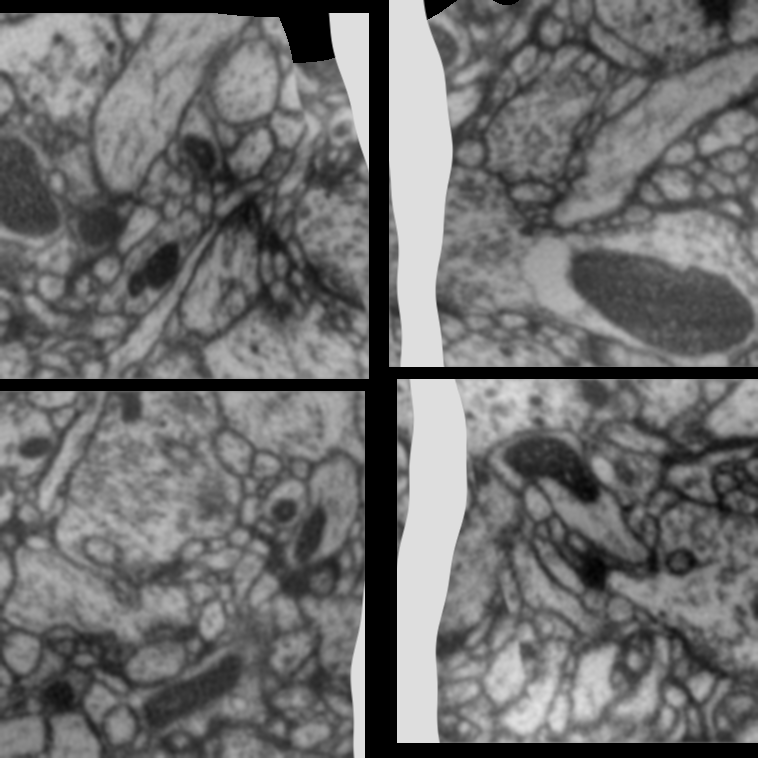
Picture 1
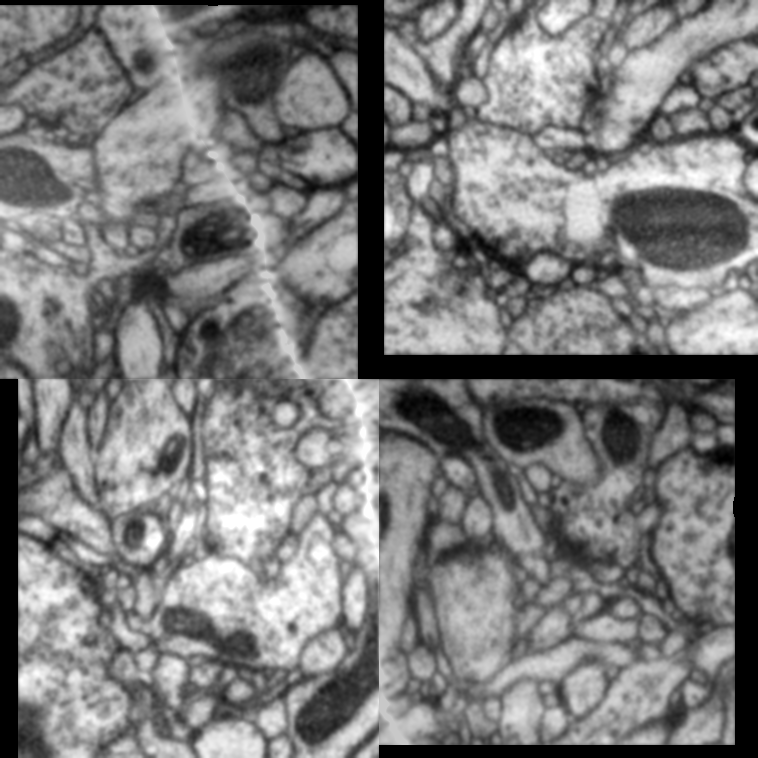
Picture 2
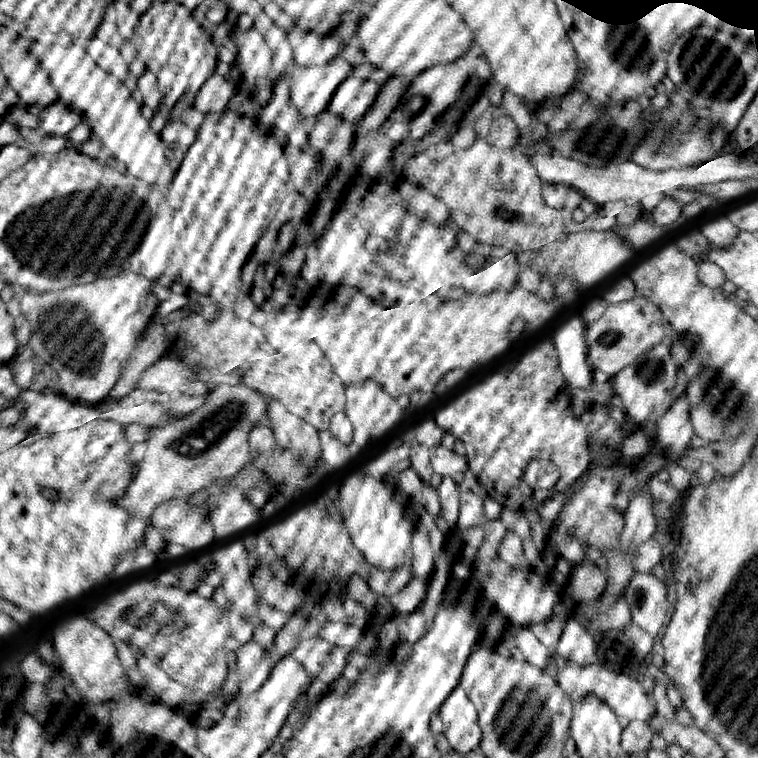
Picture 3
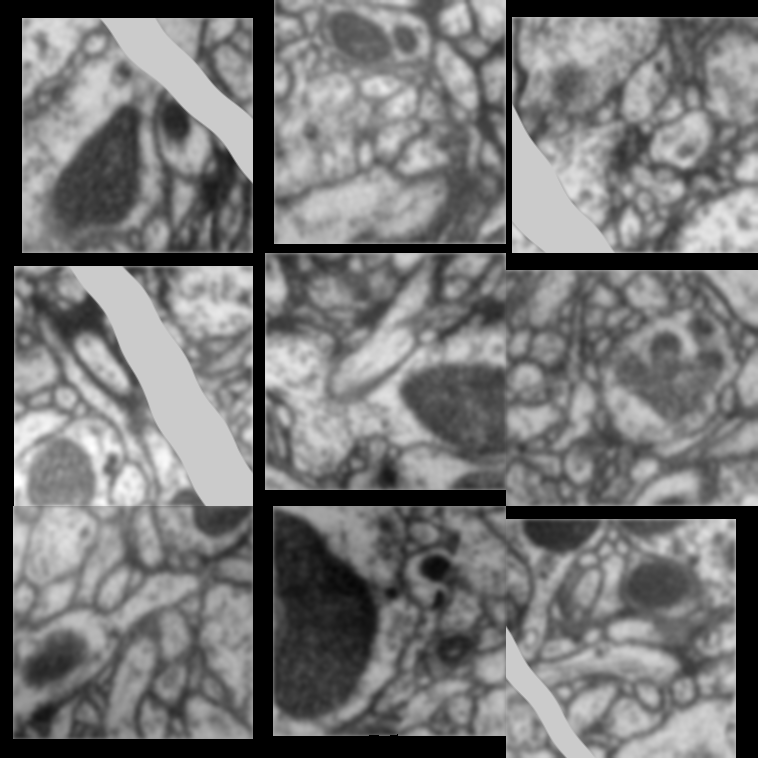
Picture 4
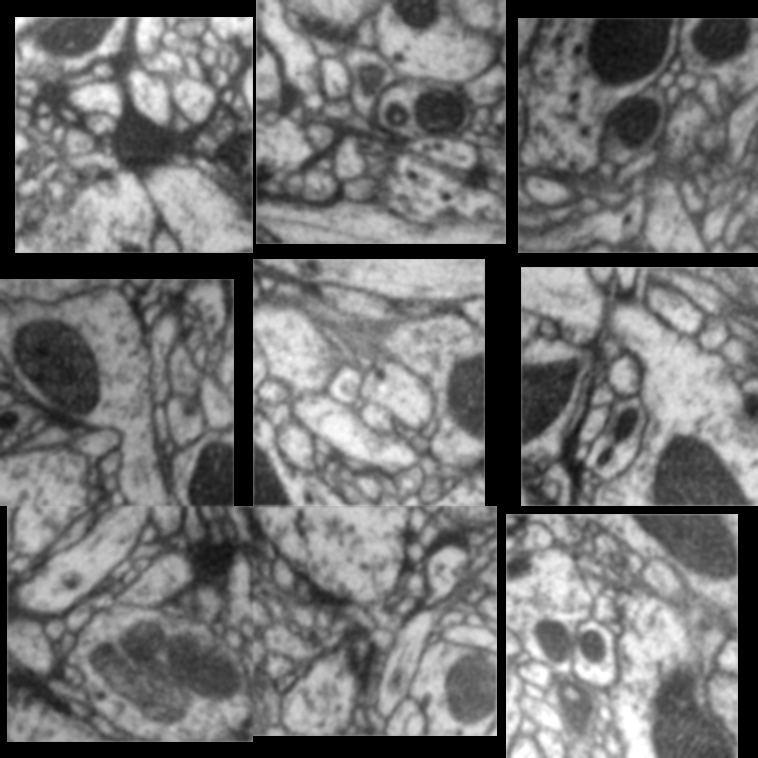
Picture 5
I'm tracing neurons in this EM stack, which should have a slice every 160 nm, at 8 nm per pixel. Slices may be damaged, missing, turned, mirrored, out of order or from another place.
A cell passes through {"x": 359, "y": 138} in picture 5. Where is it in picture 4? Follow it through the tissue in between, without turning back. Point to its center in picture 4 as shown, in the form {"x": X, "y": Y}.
{"x": 458, "y": 74}

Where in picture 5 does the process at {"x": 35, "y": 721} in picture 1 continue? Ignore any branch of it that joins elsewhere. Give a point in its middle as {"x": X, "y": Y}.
{"x": 482, "y": 637}

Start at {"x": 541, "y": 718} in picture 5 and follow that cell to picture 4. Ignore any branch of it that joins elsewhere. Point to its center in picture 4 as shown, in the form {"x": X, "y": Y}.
{"x": 417, "y": 711}

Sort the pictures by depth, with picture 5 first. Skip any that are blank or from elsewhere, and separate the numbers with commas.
5, 4, 3, 1, 2

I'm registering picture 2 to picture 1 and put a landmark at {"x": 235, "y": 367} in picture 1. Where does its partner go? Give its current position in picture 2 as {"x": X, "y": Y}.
{"x": 324, "y": 351}

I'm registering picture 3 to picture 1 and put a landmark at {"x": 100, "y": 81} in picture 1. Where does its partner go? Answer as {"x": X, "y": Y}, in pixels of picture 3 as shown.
{"x": 582, "y": 30}

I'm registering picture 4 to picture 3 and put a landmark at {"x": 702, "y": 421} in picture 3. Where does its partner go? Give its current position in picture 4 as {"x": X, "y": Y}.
{"x": 128, "y": 202}

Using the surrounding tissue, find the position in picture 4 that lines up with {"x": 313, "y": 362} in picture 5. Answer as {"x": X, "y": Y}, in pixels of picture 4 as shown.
{"x": 721, "y": 68}

